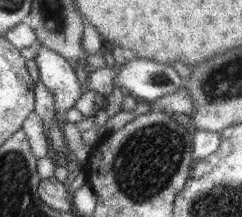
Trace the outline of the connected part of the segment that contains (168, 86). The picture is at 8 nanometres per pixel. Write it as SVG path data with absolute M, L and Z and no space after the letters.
M146 58L127 60L119 67L115 86L127 88L132 96L149 103L166 94L173 94L183 86L185 79L169 64Z

